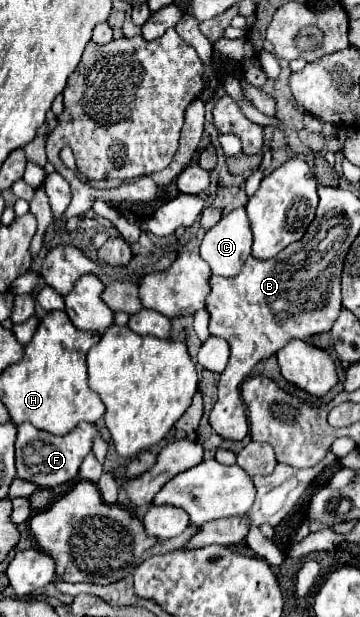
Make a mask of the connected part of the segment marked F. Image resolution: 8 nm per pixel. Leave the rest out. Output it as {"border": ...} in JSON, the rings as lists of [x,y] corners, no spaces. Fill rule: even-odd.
{"border":[[[24,422],[18,426],[18,440],[16,440],[16,468],[18,478],[38,484],[40,488],[60,486],[68,480],[74,480],[84,456],[88,456],[92,448],[92,440],[96,436],[96,426],[88,422],[80,422],[76,430],[66,436],[54,436],[44,430],[34,428],[32,424]]]}

